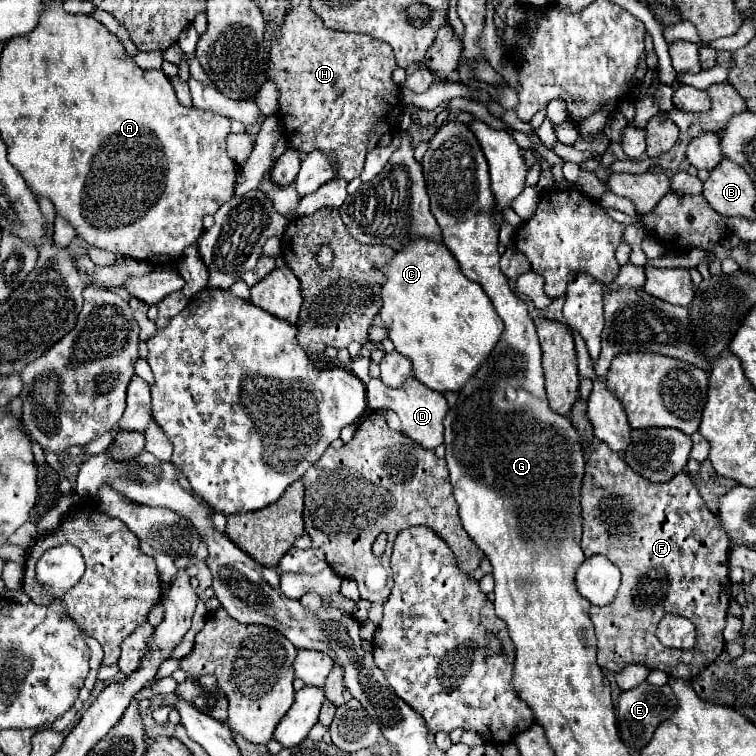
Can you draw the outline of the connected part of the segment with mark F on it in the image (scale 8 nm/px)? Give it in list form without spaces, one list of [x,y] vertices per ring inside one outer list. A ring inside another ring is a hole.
[[[599,446],[587,462],[581,488],[581,508],[583,508],[581,548],[585,556],[603,554],[621,570],[621,586],[615,600],[603,608],[591,606],[589,610],[597,634],[597,664],[611,672],[619,672],[629,664],[641,664],[649,670],[663,670],[669,678],[681,678],[685,682],[691,682],[693,672],[689,662],[695,660],[695,656],[703,658],[705,664],[713,662],[725,648],[723,628],[731,598],[729,536],[727,532],[721,532],[717,516],[711,510],[707,510],[703,498],[699,496],[687,472],[677,474],[669,482],[649,482],[637,472],[633,472],[621,460],[621,456],[611,452],[607,446]],[[665,614],[679,614],[695,624],[697,630],[695,650],[685,652],[667,648],[657,640],[655,628]]]

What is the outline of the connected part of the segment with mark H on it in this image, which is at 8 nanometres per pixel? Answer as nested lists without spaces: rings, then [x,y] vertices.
[[[299,6],[287,12],[281,22],[281,34],[271,48],[271,80],[281,92],[279,118],[287,128],[285,132],[289,146],[301,150],[303,154],[309,154],[315,148],[327,154],[335,154],[339,160],[337,178],[345,178],[349,182],[357,178],[363,170],[367,152],[371,152],[379,144],[381,136],[397,128],[397,118],[403,110],[403,104],[399,104],[399,88],[391,80],[395,66],[395,56],[389,44],[373,40],[365,34],[345,34],[339,30],[329,30],[315,16],[315,12],[311,12],[311,6]]]

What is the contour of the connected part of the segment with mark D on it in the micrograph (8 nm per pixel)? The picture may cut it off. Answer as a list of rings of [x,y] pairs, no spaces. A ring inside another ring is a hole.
[[[409,378],[405,384],[401,384],[401,388],[389,388],[385,386],[381,380],[369,380],[365,384],[367,390],[367,404],[371,406],[385,406],[391,408],[399,418],[401,418],[401,430],[415,440],[417,444],[421,444],[427,450],[435,450],[439,444],[443,444],[443,416],[447,414],[449,406],[443,394],[437,394],[433,390],[429,390],[427,386],[423,386],[419,380]]]

